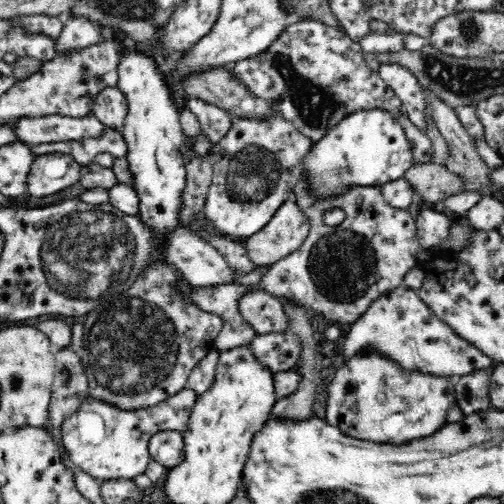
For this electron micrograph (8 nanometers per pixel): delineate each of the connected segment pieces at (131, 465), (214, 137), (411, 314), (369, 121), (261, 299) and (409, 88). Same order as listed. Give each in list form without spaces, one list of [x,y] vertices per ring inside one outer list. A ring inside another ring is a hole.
[[[186,387],[156,406],[126,410],[88,394],[80,402],[80,408],[64,418],[60,426],[60,445],[80,471],[98,482],[122,478],[133,480],[148,469],[150,437],[162,431],[182,433],[186,430],[197,398],[197,393]]]
[[[189,98],[185,104],[186,108],[196,115],[204,135],[213,144],[216,144],[220,138],[227,136],[232,120],[232,116],[227,111],[200,99]]]
[[[403,285],[372,300],[366,312],[356,322],[349,323],[346,329],[347,335],[341,344],[346,360],[364,348],[375,348],[377,352],[397,362],[405,370],[419,370],[452,378],[495,365],[490,357],[460,338],[442,322],[416,291]]]
[[[362,109],[348,114],[328,132],[326,137],[313,143],[303,163],[304,171],[309,174],[311,194],[332,196],[332,194],[342,194],[350,186],[380,187],[387,182],[402,178],[415,162],[408,137],[393,114],[382,109]]]
[[[250,290],[240,296],[238,314],[260,333],[284,332],[288,328],[288,317],[282,303],[263,290]]]
[[[384,63],[377,70],[380,78],[402,101],[403,110],[410,123],[423,134],[428,134],[426,106],[422,95],[422,83],[408,69],[396,63]]]

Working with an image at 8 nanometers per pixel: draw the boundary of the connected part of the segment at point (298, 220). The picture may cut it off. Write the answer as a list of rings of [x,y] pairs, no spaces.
[[[292,196],[278,207],[276,214],[273,214],[270,222],[264,228],[247,237],[245,249],[257,268],[265,265],[272,266],[280,259],[292,254],[292,251],[298,250],[304,244],[309,230],[309,218],[300,208],[297,199]]]

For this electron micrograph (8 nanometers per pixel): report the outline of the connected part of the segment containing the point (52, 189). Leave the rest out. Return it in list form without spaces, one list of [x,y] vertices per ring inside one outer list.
[[[54,152],[37,156],[27,176],[27,192],[38,197],[59,193],[79,182],[80,168],[69,154]]]

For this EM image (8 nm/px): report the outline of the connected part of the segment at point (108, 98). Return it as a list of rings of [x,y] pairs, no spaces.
[[[118,87],[100,91],[92,102],[91,114],[106,128],[120,130],[128,112],[126,95]]]

